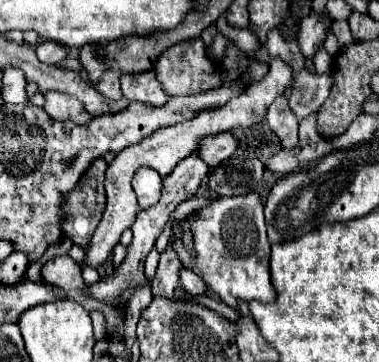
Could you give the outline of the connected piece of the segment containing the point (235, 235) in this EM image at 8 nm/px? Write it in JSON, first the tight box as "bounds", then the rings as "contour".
{"bounds":[173,193,277,309],"contour":[[[249,193],[249,195],[239,195],[239,197],[219,197],[213,199],[211,207],[203,207],[197,211],[195,217],[189,219],[193,237],[195,237],[195,251],[197,257],[193,257],[189,251],[185,251],[185,247],[179,241],[181,235],[181,225],[175,223],[173,225],[173,237],[175,237],[175,251],[179,253],[181,261],[185,267],[193,269],[205,283],[209,289],[213,289],[219,299],[223,303],[227,303],[229,307],[237,309],[237,301],[261,301],[261,303],[273,303],[277,293],[271,285],[271,277],[269,277],[269,241],[267,241],[267,231],[265,231],[265,221],[263,221],[263,201],[257,193]]]}

